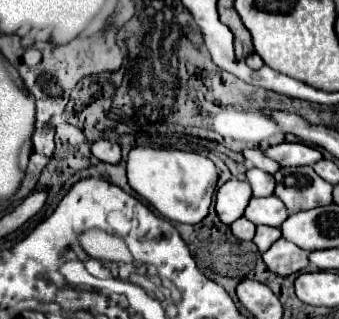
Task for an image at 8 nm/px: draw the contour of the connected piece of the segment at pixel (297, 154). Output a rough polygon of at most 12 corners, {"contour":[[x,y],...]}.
{"contour":[[278,144],[264,152],[280,166],[314,164],[322,154],[308,144]]}

